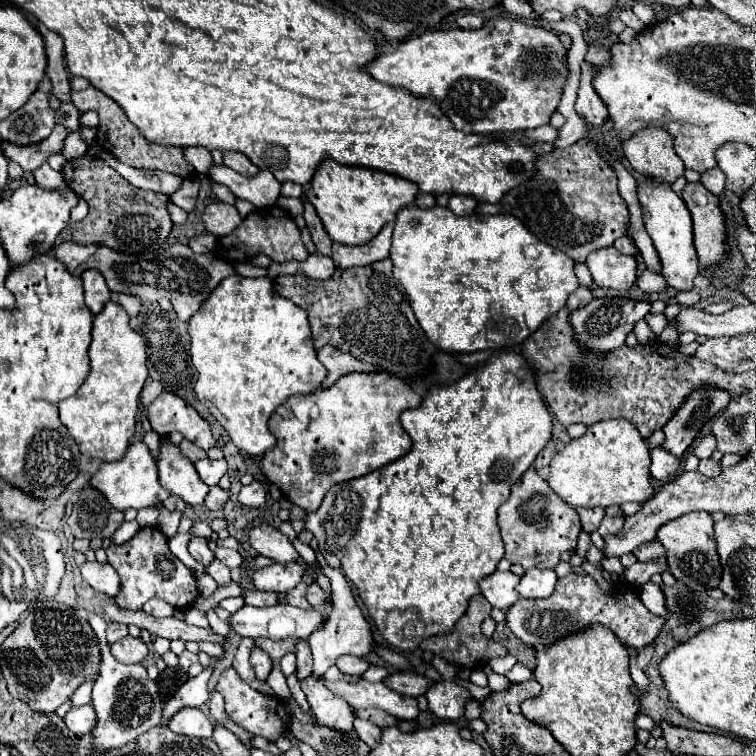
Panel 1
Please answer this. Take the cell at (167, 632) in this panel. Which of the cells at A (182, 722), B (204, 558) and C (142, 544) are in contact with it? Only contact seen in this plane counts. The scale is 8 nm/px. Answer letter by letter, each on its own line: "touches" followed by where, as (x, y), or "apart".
A: apart
B: apart
C: touches (125, 609)

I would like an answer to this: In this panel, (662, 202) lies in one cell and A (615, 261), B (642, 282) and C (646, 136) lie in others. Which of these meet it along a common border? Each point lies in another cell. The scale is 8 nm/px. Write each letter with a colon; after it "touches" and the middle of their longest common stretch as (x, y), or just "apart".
A: apart
B: touches (664, 281)
C: touches (658, 181)

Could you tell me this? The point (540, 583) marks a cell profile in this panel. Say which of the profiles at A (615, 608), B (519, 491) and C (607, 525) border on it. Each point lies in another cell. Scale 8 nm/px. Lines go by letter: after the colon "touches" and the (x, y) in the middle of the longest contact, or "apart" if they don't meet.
A: touches (544, 597)
B: touches (539, 567)
C: apart

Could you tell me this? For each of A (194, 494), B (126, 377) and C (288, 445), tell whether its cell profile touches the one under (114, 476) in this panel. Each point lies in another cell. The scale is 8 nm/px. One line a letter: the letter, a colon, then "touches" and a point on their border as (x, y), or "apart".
A: touches (159, 480)
B: touches (120, 457)
C: apart

